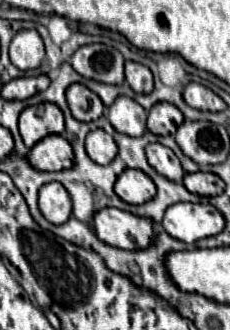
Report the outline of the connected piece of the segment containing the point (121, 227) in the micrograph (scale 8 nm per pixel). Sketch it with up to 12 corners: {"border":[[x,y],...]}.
{"border":[[115,207],[95,211],[103,243],[129,251],[149,247],[149,219]]}

